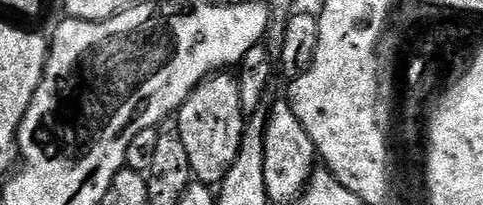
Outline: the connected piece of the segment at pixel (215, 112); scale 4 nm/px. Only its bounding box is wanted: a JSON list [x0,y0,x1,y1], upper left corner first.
[177,71,245,186]

